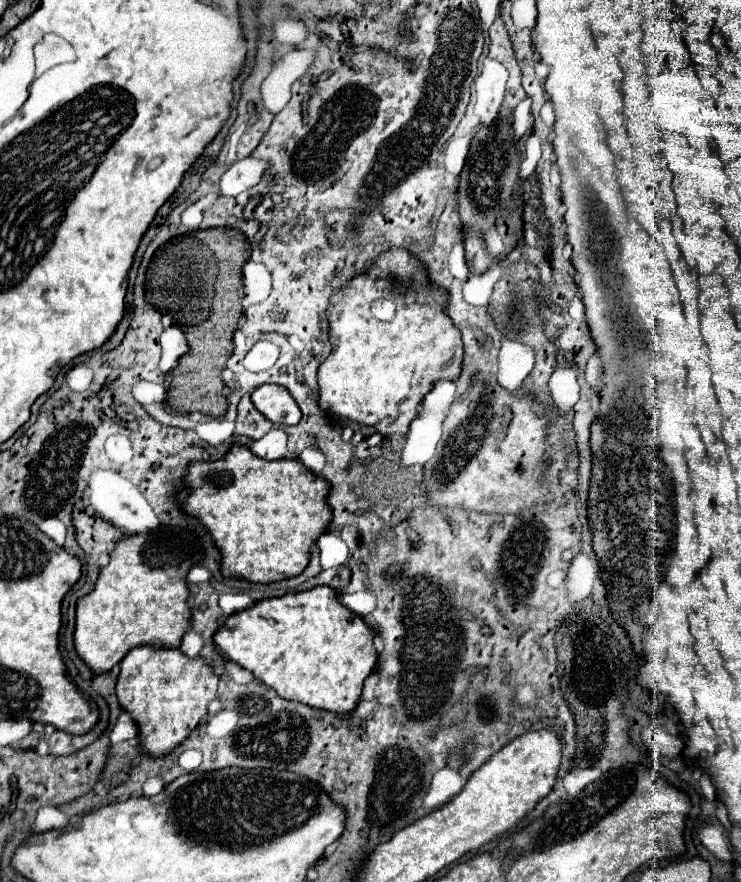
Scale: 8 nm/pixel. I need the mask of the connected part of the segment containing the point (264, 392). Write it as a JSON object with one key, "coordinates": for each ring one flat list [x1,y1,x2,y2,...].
{"coordinates":[[263,384,253,394,251,400,259,412,273,420,275,424,297,424,301,420,301,410,287,388,279,384]]}

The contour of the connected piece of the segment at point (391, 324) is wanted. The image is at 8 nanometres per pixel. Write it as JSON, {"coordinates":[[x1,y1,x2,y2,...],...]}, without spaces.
{"coordinates":[[403,248,383,252,367,272,335,290,327,308,333,350,317,374,321,390,319,406,333,418,349,418,367,426,379,424,379,432,385,438,391,438,395,432,407,434,423,396,437,380,457,380,463,366,461,332,447,316,445,302,443,288,431,284,421,260]]}

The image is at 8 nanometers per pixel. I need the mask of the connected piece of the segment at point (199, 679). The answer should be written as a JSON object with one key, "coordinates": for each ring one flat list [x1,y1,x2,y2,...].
{"coordinates":[[139,646,133,648,121,662,121,672,117,678,117,698,121,708,127,710,139,724,139,740,143,750,153,756,161,756,181,744,201,722,201,718,207,716,207,706,217,696,217,682,219,676,203,658,189,658,179,648]]}

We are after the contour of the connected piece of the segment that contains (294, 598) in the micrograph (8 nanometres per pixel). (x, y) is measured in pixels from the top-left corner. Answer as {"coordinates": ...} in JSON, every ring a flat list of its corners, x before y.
{"coordinates":[[319,586,299,594,267,598,229,616,215,634,215,644,245,670,273,688,281,698,313,708,349,714,355,710,363,682,377,668,373,630,339,602,337,592]]}

